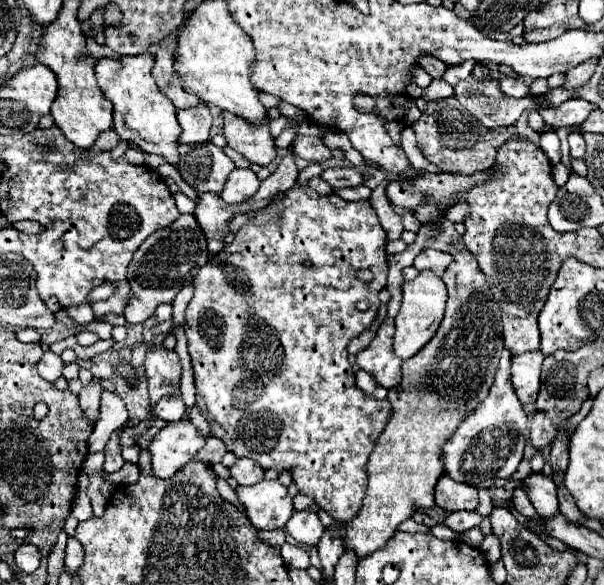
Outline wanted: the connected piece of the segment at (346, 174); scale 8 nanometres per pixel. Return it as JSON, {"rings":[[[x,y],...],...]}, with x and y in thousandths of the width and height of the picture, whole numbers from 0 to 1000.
{"rings":[[[540,287],[530,304],[536,311],[543,311],[550,321],[566,325],[566,321],[579,321],[579,318],[596,318],[603,315],[599,297],[589,287]]]}

